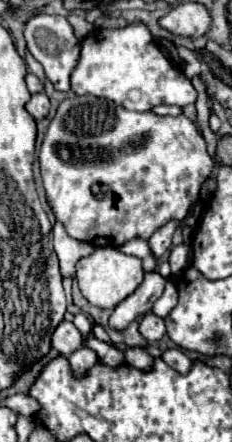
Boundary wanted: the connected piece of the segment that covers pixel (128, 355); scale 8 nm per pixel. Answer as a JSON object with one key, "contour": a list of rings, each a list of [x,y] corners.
{"contour":[[[127,347],[125,351],[125,361],[141,371],[147,371],[151,369],[153,365],[153,357],[145,351],[145,347]]]}

